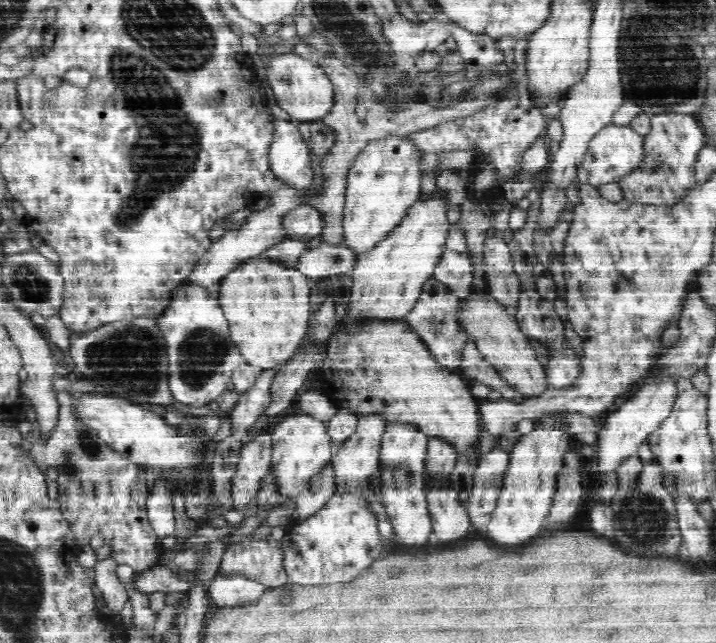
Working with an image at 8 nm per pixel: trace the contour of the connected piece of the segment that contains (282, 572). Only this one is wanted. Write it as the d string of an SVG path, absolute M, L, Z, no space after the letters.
M267 536L263 539L244 538L241 544L227 547L219 568L223 574L244 574L251 580L267 586L267 588L281 587L290 581L289 572L285 568L286 548L282 542Z

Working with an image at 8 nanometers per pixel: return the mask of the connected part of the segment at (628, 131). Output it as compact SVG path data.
M608 122L590 140L588 150L579 166L577 178L582 185L600 186L604 183L612 183L620 176L628 174L634 166L642 160L643 136L634 131L629 124Z

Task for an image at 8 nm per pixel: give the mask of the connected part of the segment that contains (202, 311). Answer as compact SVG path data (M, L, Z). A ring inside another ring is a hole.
M182 285L173 291L171 303L163 311L160 325L169 352L169 385L182 404L203 406L215 400L226 391L232 373L244 364L240 350L230 340L218 298L202 287Z

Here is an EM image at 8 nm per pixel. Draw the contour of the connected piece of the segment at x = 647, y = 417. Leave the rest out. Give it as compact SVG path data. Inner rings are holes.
M662 379L654 385L646 385L633 397L622 403L615 411L609 412L600 432L597 433L598 440L595 450L598 456L598 471L600 484L603 474L617 472L620 465L630 457L636 456L638 448L646 442L648 434L658 428L658 425L670 412L671 396L674 395L674 380Z

